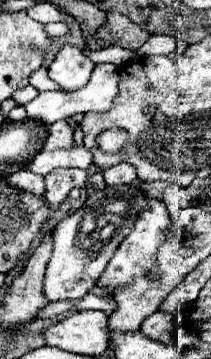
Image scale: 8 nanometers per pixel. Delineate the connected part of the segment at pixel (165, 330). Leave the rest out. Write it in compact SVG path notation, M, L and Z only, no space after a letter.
M155 312L151 316L145 318L145 322L141 324L141 332L147 338L153 338L155 342L171 342L173 340L173 316L167 312Z

